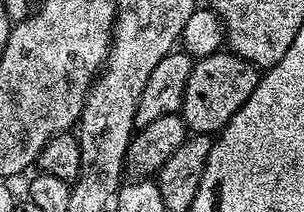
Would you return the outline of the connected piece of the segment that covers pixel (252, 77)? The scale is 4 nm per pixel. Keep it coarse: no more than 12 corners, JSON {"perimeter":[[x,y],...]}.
{"perimeter":[[227,49],[192,64],[179,114],[215,136],[261,72]]}

